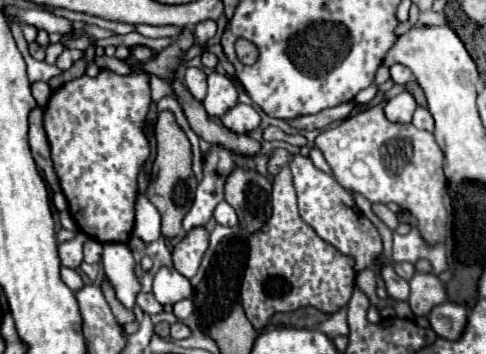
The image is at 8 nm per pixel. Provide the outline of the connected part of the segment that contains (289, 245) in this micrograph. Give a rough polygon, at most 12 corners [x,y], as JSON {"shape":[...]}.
{"shape":[[291,173],[249,237],[241,301],[261,331],[279,311],[337,313],[353,261],[301,221]]}

